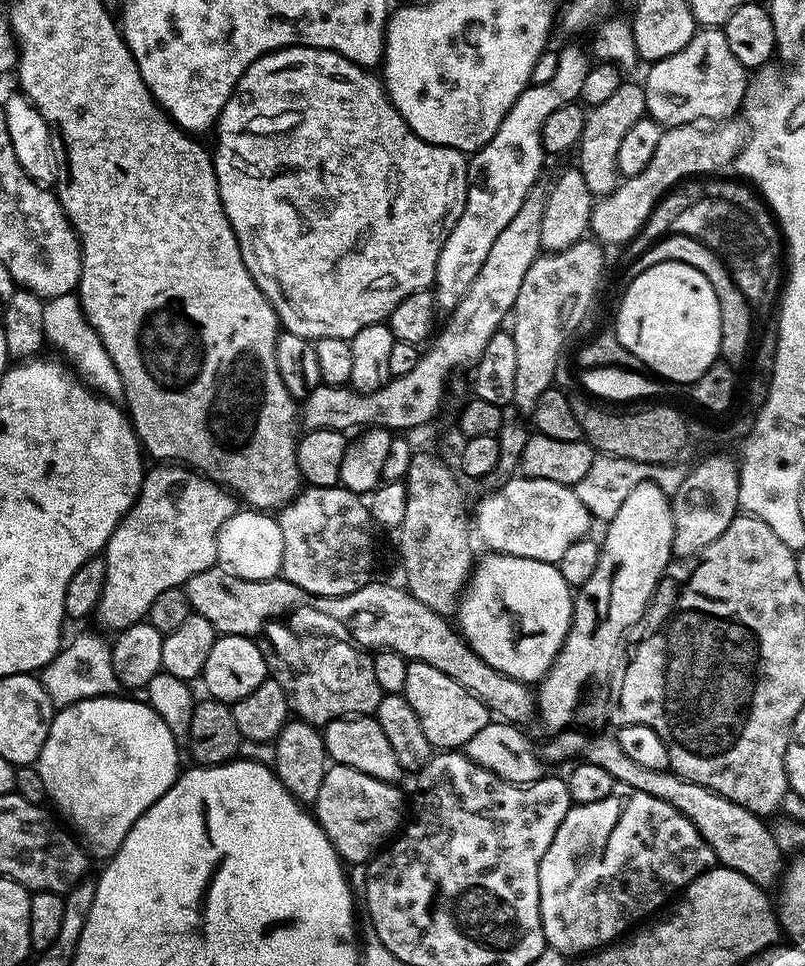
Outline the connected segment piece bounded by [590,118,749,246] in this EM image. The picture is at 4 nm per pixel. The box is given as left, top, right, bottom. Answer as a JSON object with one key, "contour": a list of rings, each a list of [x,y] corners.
{"contour":[[[740,118],[721,120],[711,126],[701,126],[699,123],[695,123],[683,124],[677,128],[665,127],[658,138],[658,146],[654,149],[654,158],[650,158],[646,170],[642,170],[642,174],[634,174],[621,179],[620,185],[609,196],[601,196],[593,203],[592,223],[590,225],[591,235],[604,246],[609,246],[608,244],[627,245],[632,237],[639,233],[644,223],[647,222],[648,216],[665,193],[671,192],[673,188],[689,178],[704,178],[709,174],[723,173],[723,168],[727,164],[729,167],[740,151],[742,151],[744,142],[748,137],[748,129],[743,119]]]}

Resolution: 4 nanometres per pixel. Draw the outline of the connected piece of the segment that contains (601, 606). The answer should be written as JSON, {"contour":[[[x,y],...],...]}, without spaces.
{"contour":[[[647,480],[638,486],[634,486],[630,490],[630,494],[626,494],[626,502],[622,502],[622,506],[618,510],[618,514],[614,514],[612,520],[607,521],[604,532],[604,540],[602,539],[602,551],[598,558],[598,567],[594,570],[594,574],[590,574],[590,578],[586,578],[584,585],[575,593],[572,601],[572,621],[570,622],[570,630],[566,634],[566,638],[562,642],[562,646],[558,650],[558,654],[554,658],[554,662],[550,666],[550,670],[540,681],[534,692],[534,708],[538,713],[538,720],[545,724],[552,732],[564,732],[567,728],[596,728],[601,723],[605,723],[608,715],[608,679],[612,676],[614,667],[614,657],[617,655],[616,647],[621,647],[624,635],[628,633],[629,628],[633,628],[644,616],[644,612],[648,609],[648,604],[652,600],[652,596],[656,593],[656,585],[664,577],[668,571],[669,564],[673,563],[672,543],[674,542],[674,514],[672,513],[672,501],[669,493],[662,491],[655,482]]]}

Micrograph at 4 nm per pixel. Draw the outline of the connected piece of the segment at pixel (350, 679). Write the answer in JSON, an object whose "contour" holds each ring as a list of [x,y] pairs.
{"contour":[[[284,622],[269,623],[267,636],[277,658],[284,663],[282,683],[288,692],[288,707],[308,724],[323,726],[332,720],[343,720],[350,716],[373,715],[378,702],[386,695],[378,686],[372,656],[347,639],[299,636],[291,632]]]}

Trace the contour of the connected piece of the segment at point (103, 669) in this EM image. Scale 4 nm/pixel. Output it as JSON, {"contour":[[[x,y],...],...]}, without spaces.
{"contour":[[[92,632],[74,637],[69,644],[67,641],[61,647],[60,653],[42,669],[38,679],[57,709],[95,696],[114,696],[122,688],[118,674],[114,674],[111,643]]]}

